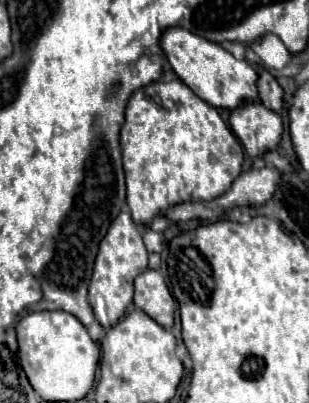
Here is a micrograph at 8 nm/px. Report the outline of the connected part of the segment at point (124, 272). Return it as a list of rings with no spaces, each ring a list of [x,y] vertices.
[[[120,212],[110,224],[106,236],[100,242],[100,250],[94,262],[94,274],[90,280],[90,306],[96,314],[96,320],[108,330],[112,328],[126,312],[134,296],[134,278],[148,268],[148,252],[142,242],[138,226],[130,220],[130,212]]]

